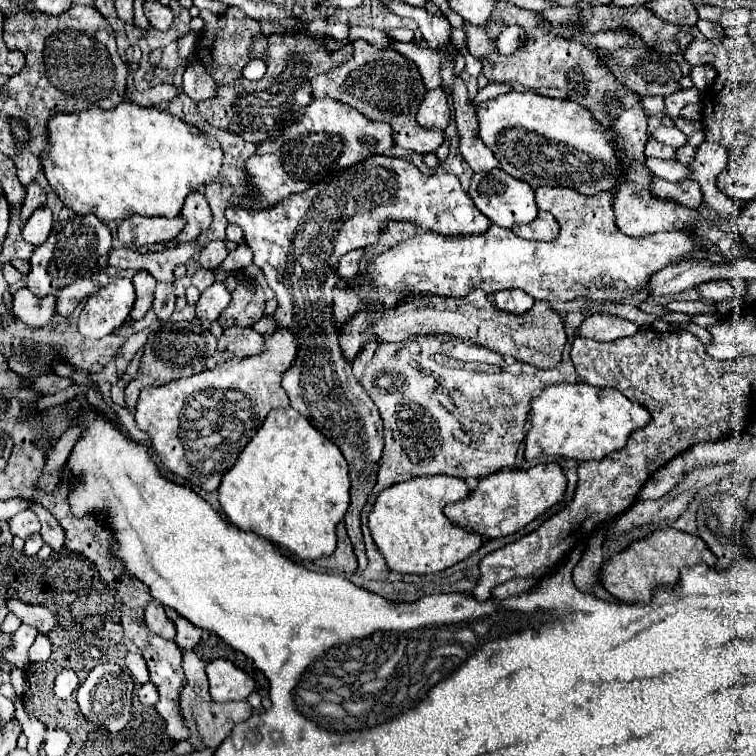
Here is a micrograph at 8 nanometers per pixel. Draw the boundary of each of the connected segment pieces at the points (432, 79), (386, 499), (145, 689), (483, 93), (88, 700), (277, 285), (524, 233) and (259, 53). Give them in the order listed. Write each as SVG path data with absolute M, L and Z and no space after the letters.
M394 41L390 45L390 49L398 51L400 55L404 55L416 63L426 89L436 89L442 85L442 81L440 81L440 53L432 53L430 49L422 49L416 43L402 43L402 41Z
M448 475L414 477L384 489L368 515L368 527L386 565L396 573L424 575L444 571L470 557L482 545L482 537L452 525L442 513L448 503L456 503L468 493L470 489L462 479Z
M150 681L140 687L138 695L140 695L140 701L142 701L144 705L148 705L148 707L154 707L156 701L158 701L158 689L156 689L156 685L150 683Z
M490 83L483 89L479 90L476 97L472 100L472 105L476 108L478 103L482 103L487 101L488 99L492 99L499 94L505 94L511 91L511 87L508 84L494 84Z
M86 679L80 689L78 689L78 705L82 709L82 713L92 711L92 679Z
M386 155L368 157L368 161L342 169L340 173L316 183L308 191L290 195L272 207L266 207L266 209L230 207L226 209L226 219L228 223L236 223L244 229L246 243L254 251L254 265L258 265L264 271L270 289L276 293L276 299L278 299L278 309L274 313L276 323L280 327L290 327L296 335L296 341L300 343L298 357L292 369L288 369L288 373L284 373L284 379L282 379L282 387L290 399L290 407L300 411L320 433L324 433L332 443L336 443L350 465L352 489L350 489L350 507L346 511L344 523L346 523L348 535L352 539L352 547L358 559L358 571L364 571L368 565L368 559L364 553L364 541L360 531L360 511L368 499L368 493L372 491L376 483L380 455L384 447L384 435L382 435L384 429L382 429L380 415L376 413L376 405L372 405L372 399L358 385L358 381L352 375L352 365L348 365L348 361L344 361L344 355L340 353L340 345L338 345L340 331L332 323L332 291L336 287L340 289L346 287L348 281L336 275L338 259L352 249L376 243L378 233L388 223L388 219L412 221L416 225L428 227L434 233L450 235L450 237L484 233L490 227L490 221L476 209L468 193L462 189L458 177L448 173L436 173L426 177L410 161L396 159L396 157L390 159Z
M540 211L536 221L532 221L532 225L518 225L514 229L514 233L518 237L524 237L524 239L536 239L536 241L552 241L556 239L556 233L558 233L558 223L554 219L552 213L546 213L546 211Z
M258 33L256 39L254 39L254 43L250 45L250 57L252 57L252 59L262 59L262 61L266 61L266 59L268 59L268 57L266 57L266 49L268 49L266 37L264 37L264 35L260 37L260 33Z

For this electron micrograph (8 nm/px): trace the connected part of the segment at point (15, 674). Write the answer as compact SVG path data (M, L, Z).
M14 667L12 671L10 671L10 683L12 683L12 687L14 687L14 691L16 691L16 695L20 697L20 695L24 695L24 691L28 689L28 679L24 677L24 673L18 669L18 667Z

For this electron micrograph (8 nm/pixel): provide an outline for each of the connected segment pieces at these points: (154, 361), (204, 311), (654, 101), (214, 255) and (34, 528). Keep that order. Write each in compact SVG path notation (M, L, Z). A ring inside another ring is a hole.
M182 321L182 323L164 323L162 327L158 327L156 331L152 331L148 335L148 341L144 345L144 355L140 359L140 369L136 373L136 377L126 385L124 389L124 395L126 395L126 407L128 409L134 409L136 405L136 399L138 399L138 393L140 389L144 387L158 387L158 385L164 385L164 383L170 383L174 379L182 379L182 377L190 377L190 375L196 375L196 373L202 373L206 369L206 359L216 351L216 339L212 343L212 347L202 347L202 353L196 353L196 345L198 343L190 343L190 333L194 333L194 323L198 321ZM178 331L186 331L186 337L184 341L178 339Z
M218 279L212 287L208 287L200 295L196 303L196 317L204 323L214 323L228 303L230 303L230 293L224 287L224 283Z
M648 95L648 97L640 97L640 103L642 103L642 109L648 111L650 115L658 117L658 119L664 119L664 109L660 107L660 97L654 97L654 95Z
M210 241L202 251L200 251L200 265L204 269L212 269L216 271L220 267L220 263L226 259L228 249L224 247L224 241Z
M26 509L26 511L18 513L18 515L14 515L8 523L10 523L12 535L18 535L22 539L26 539L26 537L30 537L34 533L40 533L40 521L38 521L38 517L36 517L36 513L32 509Z

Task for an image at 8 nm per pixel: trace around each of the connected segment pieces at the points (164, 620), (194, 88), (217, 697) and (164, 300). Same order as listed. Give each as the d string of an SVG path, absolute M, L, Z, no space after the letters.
M150 601L144 609L144 623L150 631L154 631L156 635L164 637L164 639L174 639L176 637L176 627L172 625L172 621L166 617L164 607L156 601Z
M194 52L188 59L186 71L184 71L184 93L192 101L200 103L216 97L216 91L218 91L218 83L210 79L210 74L204 65L200 65L200 59Z
M226 659L210 661L206 665L206 675L210 683L212 701L216 703L242 701L256 689L254 679Z
M158 283L156 285L156 299L154 299L154 311L156 315L166 321L174 311L174 283Z

